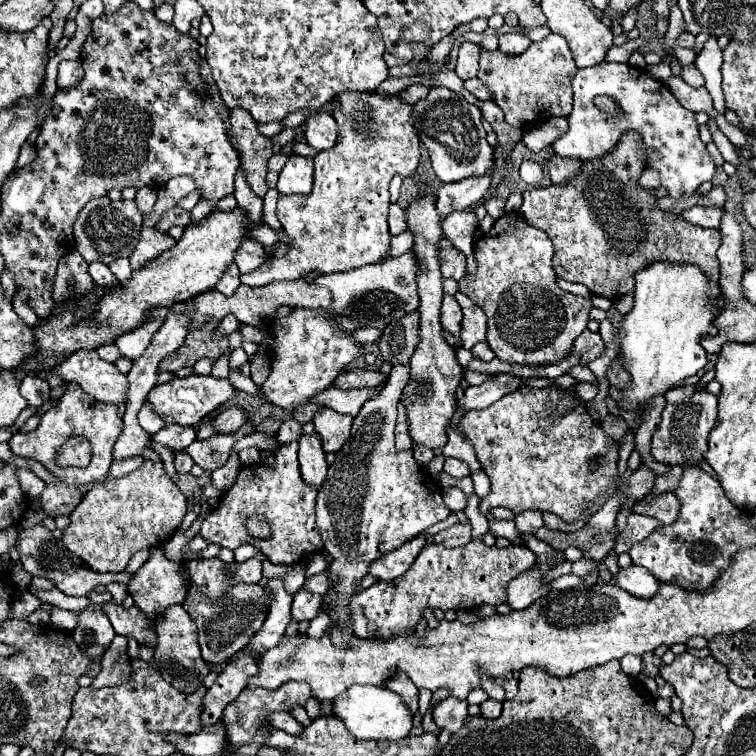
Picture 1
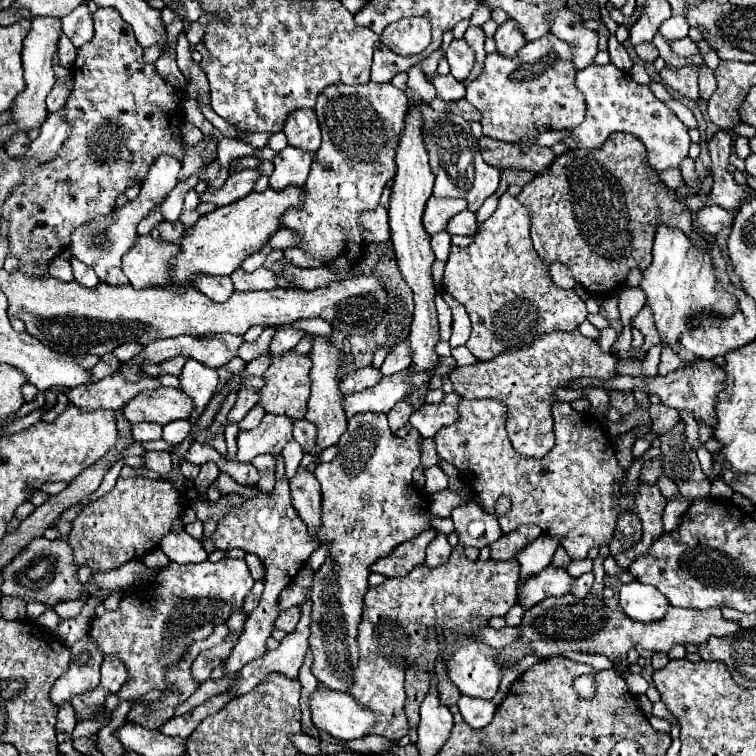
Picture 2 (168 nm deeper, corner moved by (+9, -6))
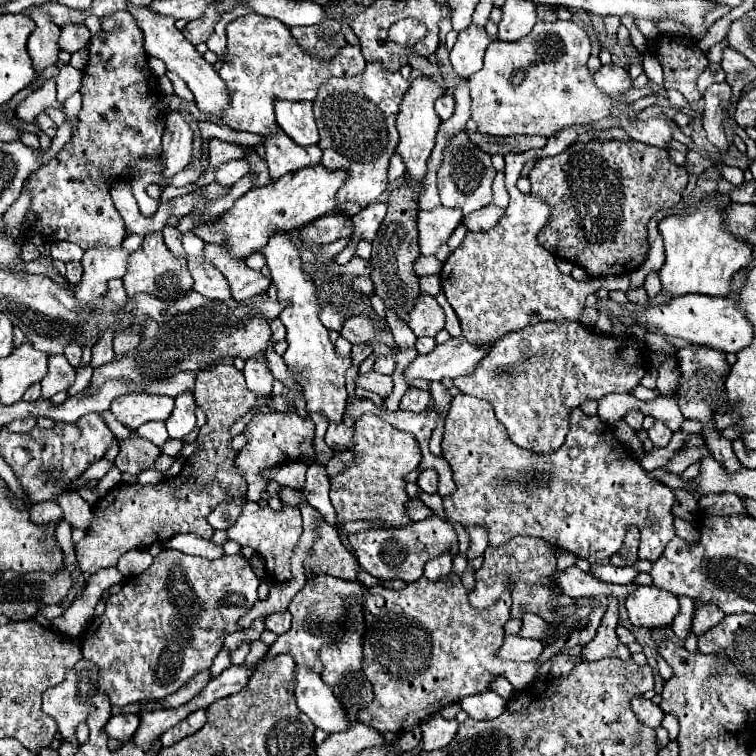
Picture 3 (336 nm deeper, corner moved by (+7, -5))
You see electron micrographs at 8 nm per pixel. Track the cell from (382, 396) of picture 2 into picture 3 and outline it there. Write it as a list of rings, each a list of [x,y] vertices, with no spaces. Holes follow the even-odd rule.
[[[451,337],[447,343],[437,345],[427,355],[417,355],[417,359],[405,369],[405,379],[427,379],[441,381],[443,377],[469,375],[477,369],[479,361],[489,353],[481,345],[469,345],[465,337]]]

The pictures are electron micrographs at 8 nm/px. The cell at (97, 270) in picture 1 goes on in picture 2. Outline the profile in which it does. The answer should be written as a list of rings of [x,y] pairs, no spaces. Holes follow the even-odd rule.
[[[71,260],[71,266],[73,266],[73,274],[75,274],[75,280],[87,288],[93,288],[99,284],[99,278],[95,274],[95,270],[91,270],[91,266],[79,262],[79,260]]]

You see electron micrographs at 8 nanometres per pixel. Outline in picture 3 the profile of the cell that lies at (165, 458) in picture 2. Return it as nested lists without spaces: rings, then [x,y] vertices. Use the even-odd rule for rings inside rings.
[[[135,431],[119,441],[119,455],[115,457],[115,465],[123,473],[137,475],[143,469],[151,469],[155,459],[161,455],[161,449],[147,439],[141,439]]]

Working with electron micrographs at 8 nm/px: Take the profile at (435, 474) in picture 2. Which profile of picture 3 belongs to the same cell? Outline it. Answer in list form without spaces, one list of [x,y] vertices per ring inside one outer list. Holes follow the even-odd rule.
[[[425,469],[421,471],[417,485],[425,491],[425,493],[437,493],[437,473],[433,469]]]

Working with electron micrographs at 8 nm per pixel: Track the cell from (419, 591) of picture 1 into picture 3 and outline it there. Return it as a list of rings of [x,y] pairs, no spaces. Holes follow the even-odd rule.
[[[457,575],[443,577],[439,581],[429,581],[425,577],[407,583],[403,589],[393,591],[387,587],[371,587],[365,595],[365,635],[363,635],[363,673],[373,685],[375,699],[373,703],[359,713],[359,721],[377,729],[379,733],[385,731],[407,731],[415,723],[423,721],[431,713],[437,713],[445,705],[459,703],[461,697],[475,695],[489,689],[489,681],[499,675],[507,675],[509,683],[515,689],[525,689],[539,665],[533,663],[515,663],[515,661],[499,661],[495,651],[503,645],[503,625],[509,621],[511,609],[511,593],[507,591],[493,607],[485,611],[477,611],[467,601],[467,589],[463,587]]]

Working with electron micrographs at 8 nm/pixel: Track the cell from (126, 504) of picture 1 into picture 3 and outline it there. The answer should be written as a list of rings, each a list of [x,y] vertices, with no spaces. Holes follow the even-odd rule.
[[[215,365],[209,371],[197,375],[193,391],[195,403],[205,411],[207,423],[201,427],[195,443],[197,451],[185,459],[183,471],[177,477],[163,479],[157,485],[115,485],[105,497],[93,505],[95,519],[87,529],[83,541],[75,545],[79,569],[83,573],[95,573],[105,567],[115,567],[119,557],[131,549],[151,547],[151,543],[167,541],[177,533],[193,533],[201,539],[213,537],[213,527],[207,523],[207,515],[221,503],[245,497],[245,477],[235,467],[237,451],[231,447],[233,423],[251,411],[259,397],[249,393],[245,377],[235,365]]]

